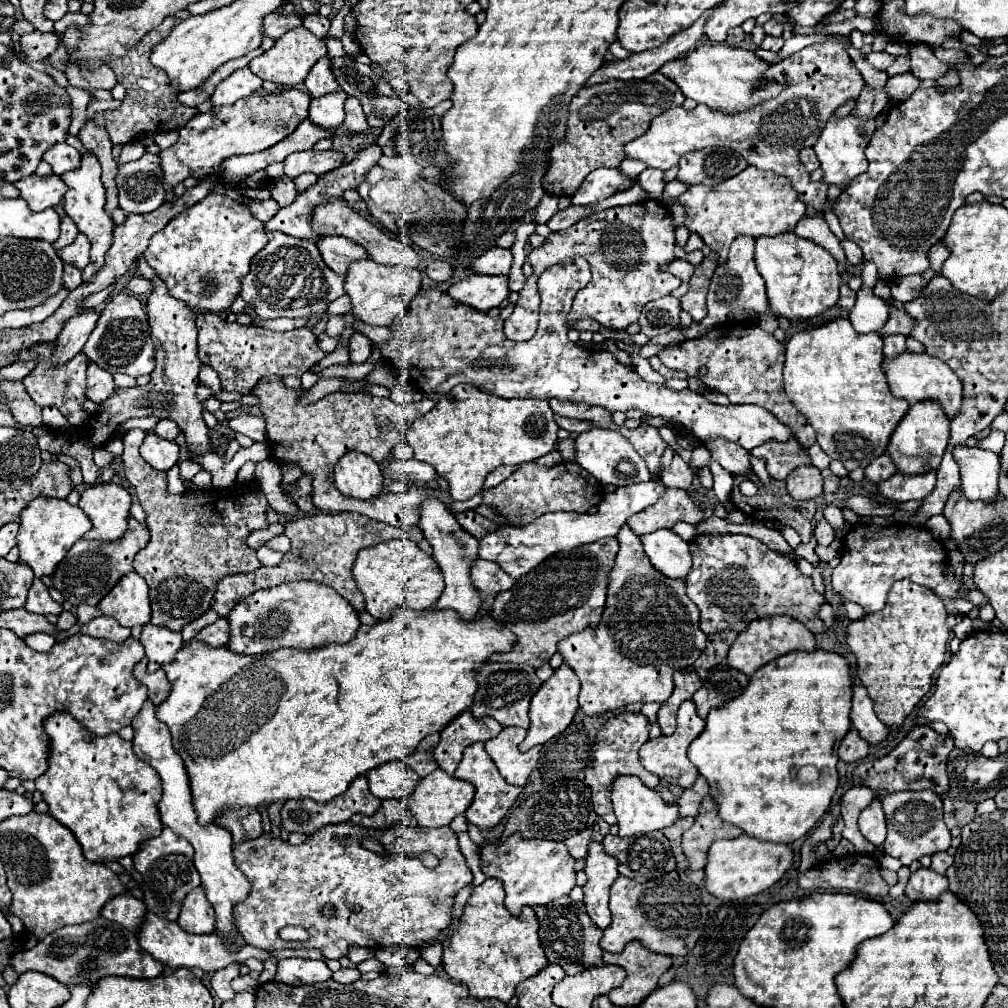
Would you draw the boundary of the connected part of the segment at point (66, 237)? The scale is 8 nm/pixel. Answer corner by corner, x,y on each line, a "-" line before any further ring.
64,215
64,217
60,219
60,237
58,237
58,241
54,243
54,247
56,247
56,249
66,247
66,245
70,245
76,237
78,237
78,227
74,225
74,221
72,221
68,215

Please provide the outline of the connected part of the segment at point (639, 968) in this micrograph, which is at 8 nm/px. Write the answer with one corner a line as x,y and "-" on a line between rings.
638,941
628,943
622,953
604,951
602,959
606,965
620,965
626,971
624,985
620,989
612,989
608,995
610,1001
620,1007
640,1005
658,987
658,979
672,965
672,957
652,953

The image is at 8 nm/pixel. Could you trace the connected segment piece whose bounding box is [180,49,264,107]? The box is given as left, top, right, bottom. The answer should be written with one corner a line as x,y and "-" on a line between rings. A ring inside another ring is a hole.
256,49
256,51
252,51
252,53
248,53
248,55
240,57
240,59
236,59
236,61
228,61
228,63
224,63
216,73
212,73
212,77
210,77
208,81
204,81
202,87
180,93
180,101
182,101
184,105
188,105
188,107
198,107
200,103
204,103
206,99
212,97
214,87
216,87
224,77
228,77
232,71
236,71
236,69
240,69
240,67
246,67
254,57
258,57
258,55
262,55
262,53
264,53
262,49

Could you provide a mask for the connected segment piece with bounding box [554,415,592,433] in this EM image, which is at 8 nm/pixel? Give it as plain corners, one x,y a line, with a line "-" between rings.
556,415
554,419
556,419
558,427
560,427
560,429
566,429
566,431
582,433
582,431
590,431
590,429
592,429
592,425
584,425
582,421
576,421
576,419
564,419
564,417
560,417
560,415

